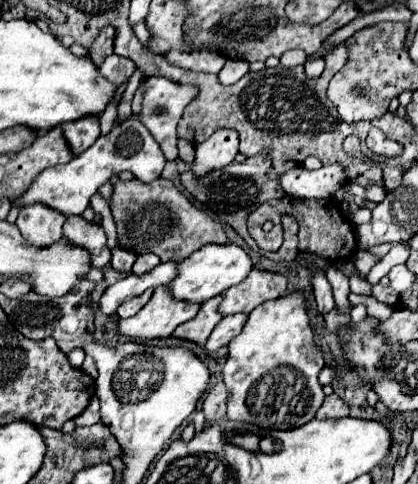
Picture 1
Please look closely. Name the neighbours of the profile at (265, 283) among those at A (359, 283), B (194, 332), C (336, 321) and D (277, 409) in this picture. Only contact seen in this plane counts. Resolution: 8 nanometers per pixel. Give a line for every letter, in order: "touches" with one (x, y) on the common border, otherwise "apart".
A: apart
B: touches (218, 306)
C: apart
D: touches (264, 302)

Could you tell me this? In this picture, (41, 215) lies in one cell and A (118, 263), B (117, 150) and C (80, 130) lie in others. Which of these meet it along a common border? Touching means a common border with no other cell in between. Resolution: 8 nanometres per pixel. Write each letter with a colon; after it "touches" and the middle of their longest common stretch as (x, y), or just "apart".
A: apart
B: touches (47, 206)
C: apart

